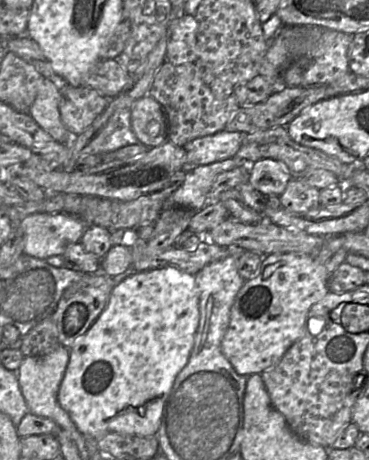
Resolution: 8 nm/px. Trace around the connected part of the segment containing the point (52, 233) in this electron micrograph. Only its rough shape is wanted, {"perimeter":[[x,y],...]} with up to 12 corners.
{"perimeter":[[67,213],[28,215],[23,253],[46,260],[81,242],[87,226]]}

